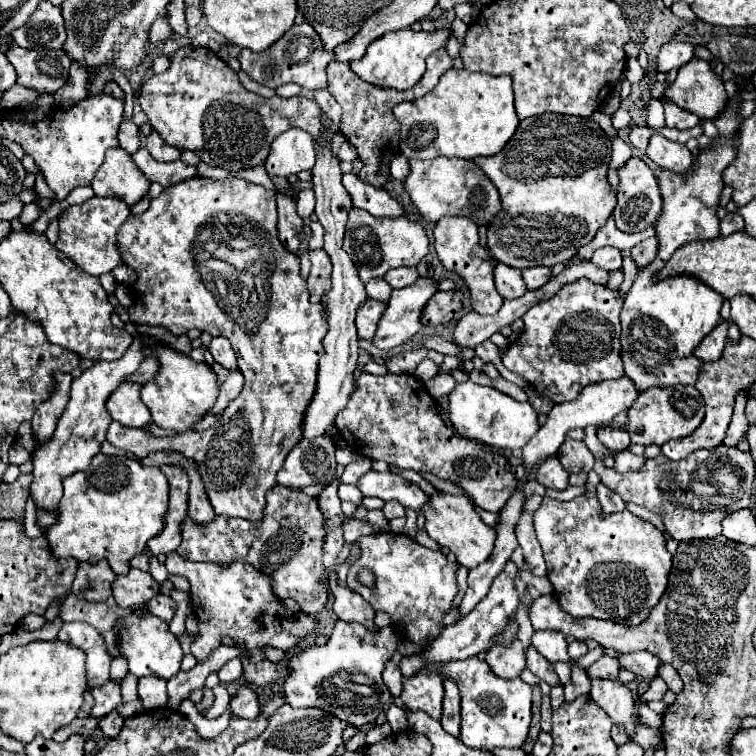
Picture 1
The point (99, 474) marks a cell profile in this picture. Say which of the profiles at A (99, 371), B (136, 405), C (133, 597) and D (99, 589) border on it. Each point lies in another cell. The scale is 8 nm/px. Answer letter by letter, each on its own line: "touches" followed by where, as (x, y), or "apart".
A: touches (62, 489)
B: apart
C: touches (125, 572)
D: touches (99, 560)

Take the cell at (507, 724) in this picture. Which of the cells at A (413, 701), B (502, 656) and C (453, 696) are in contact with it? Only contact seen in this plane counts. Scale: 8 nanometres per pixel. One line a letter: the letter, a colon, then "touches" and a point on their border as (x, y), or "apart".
A: touches (434, 674)
B: touches (498, 675)
C: touches (460, 701)

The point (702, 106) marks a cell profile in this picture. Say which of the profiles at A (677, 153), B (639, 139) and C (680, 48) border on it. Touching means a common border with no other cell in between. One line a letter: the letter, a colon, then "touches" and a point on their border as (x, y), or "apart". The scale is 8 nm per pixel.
A: apart
B: apart
C: touches (687, 62)

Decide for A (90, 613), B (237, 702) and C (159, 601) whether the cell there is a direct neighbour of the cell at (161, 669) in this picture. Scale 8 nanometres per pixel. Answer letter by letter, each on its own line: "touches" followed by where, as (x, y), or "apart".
A: touches (118, 633)
B: apart
C: touches (158, 618)

